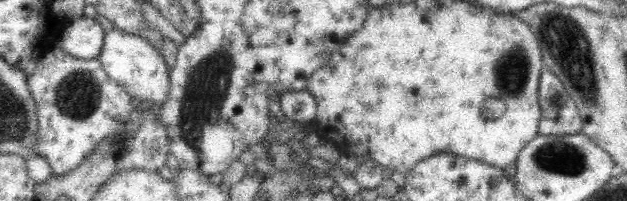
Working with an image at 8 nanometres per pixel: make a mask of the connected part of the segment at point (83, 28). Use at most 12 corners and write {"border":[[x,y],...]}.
{"border":[[82,17],[52,43],[74,59],[100,55],[104,31]]}

